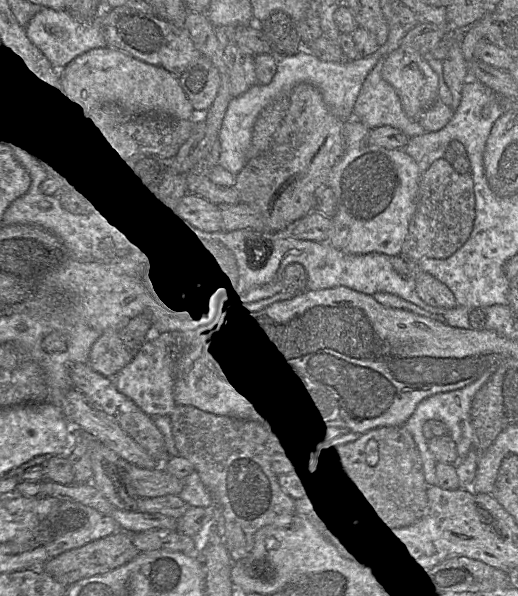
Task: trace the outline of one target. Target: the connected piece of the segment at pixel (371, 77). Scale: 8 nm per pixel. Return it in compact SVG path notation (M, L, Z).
M380 59L366 76L353 108L353 119L373 129L392 126L408 137L424 134L426 131L404 112L395 89L381 75L384 59Z

